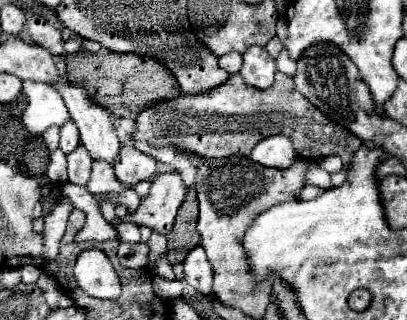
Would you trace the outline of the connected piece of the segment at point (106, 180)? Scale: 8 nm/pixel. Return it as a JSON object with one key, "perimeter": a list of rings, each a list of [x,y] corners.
{"perimeter":[[[103,159],[93,163],[93,173],[91,179],[87,183],[87,189],[91,193],[123,193],[127,191],[127,187],[123,187],[123,183],[119,183],[119,179],[113,173],[113,167],[109,163],[103,163]]]}

